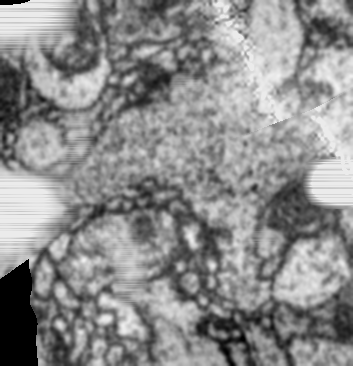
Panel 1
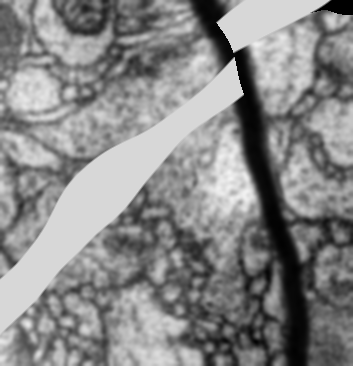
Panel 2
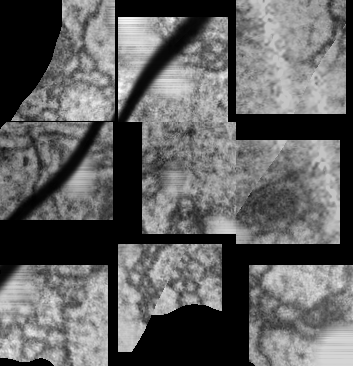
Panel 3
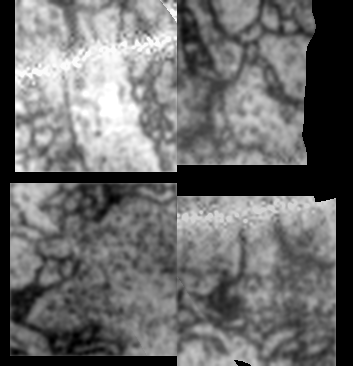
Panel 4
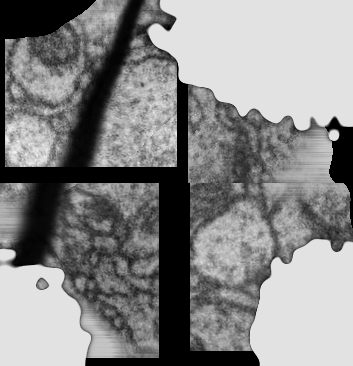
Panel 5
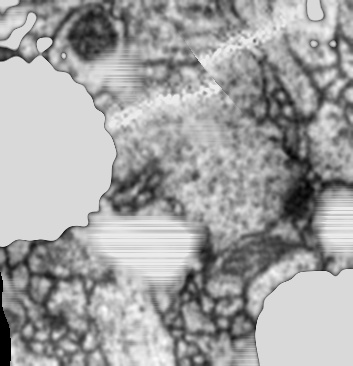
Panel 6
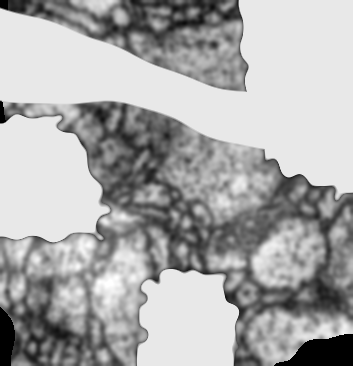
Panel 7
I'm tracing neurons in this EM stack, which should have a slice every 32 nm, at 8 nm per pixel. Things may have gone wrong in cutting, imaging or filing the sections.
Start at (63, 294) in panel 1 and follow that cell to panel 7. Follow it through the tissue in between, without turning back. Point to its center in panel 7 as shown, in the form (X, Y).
(18, 289)

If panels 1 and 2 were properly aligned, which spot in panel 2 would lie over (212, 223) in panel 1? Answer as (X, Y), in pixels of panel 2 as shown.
(197, 240)

